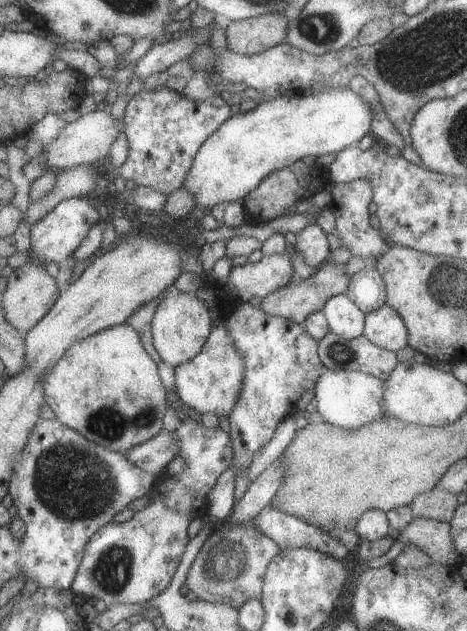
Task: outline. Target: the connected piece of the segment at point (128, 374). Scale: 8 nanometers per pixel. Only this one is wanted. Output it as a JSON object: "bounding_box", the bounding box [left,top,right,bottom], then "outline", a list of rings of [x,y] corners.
{"bounding_box":[43,322,168,454],"outline":[[[125,322],[73,342],[44,377],[43,389],[44,403],[52,410],[53,417],[90,442],[124,454],[162,430],[161,419],[168,407],[156,363],[144,350],[139,334]]]}

